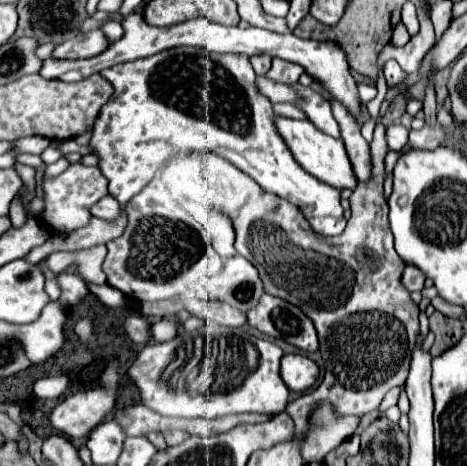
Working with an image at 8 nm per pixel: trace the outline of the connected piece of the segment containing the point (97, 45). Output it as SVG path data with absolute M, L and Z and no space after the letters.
M93 29L89 33L79 33L77 37L57 45L51 53L53 59L89 59L107 49L107 37L101 29Z

